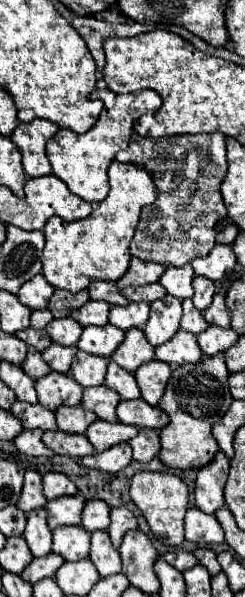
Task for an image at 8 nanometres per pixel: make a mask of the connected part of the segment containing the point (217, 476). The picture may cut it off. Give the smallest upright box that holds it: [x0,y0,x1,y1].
[196,451,228,513]

